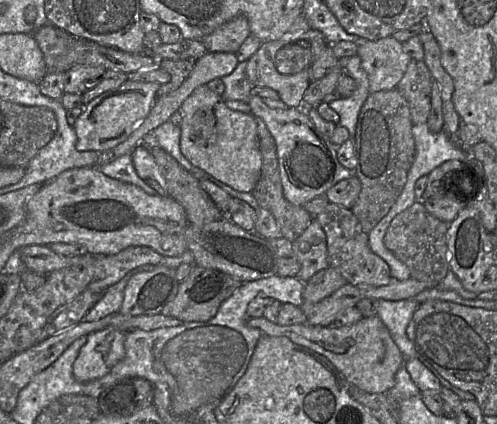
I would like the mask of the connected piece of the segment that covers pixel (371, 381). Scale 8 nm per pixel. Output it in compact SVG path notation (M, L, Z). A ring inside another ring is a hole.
M378 316L363 317L357 323L341 327L309 324L281 326L263 317L249 318L247 325L259 329L263 335L284 336L314 351L335 369L349 387L367 393L386 394L394 386L395 374L405 362L404 355Z

